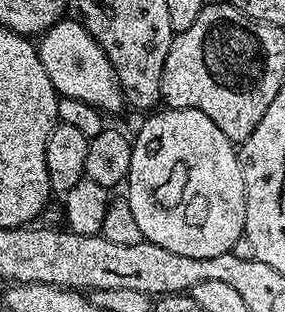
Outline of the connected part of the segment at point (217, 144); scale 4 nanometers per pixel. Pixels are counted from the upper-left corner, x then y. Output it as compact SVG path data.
M162 108L147 118L150 119L139 128L138 135L133 135L132 168L124 183L126 203L132 208L143 239L180 256L207 258L231 253L236 240L246 233L244 176L240 172L235 143L230 142L204 112L192 108Z

